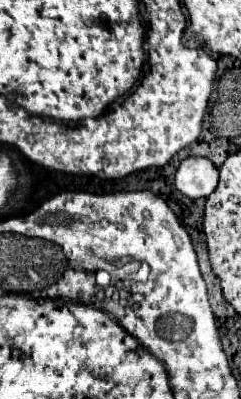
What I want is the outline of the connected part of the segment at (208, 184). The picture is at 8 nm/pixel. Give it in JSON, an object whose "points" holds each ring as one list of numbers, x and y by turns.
{"points":[[187,157,175,173,175,187,191,197,209,197,219,183,219,169,207,157]]}

